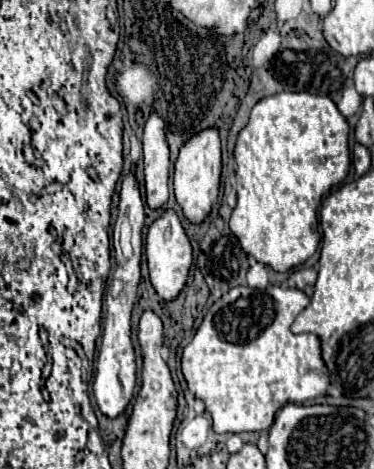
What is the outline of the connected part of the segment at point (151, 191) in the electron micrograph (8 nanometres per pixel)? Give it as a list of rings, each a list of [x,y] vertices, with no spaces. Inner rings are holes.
[[[156,113],[150,115],[144,127],[144,187],[146,205],[160,209],[168,201],[168,145],[164,133],[164,121]]]

